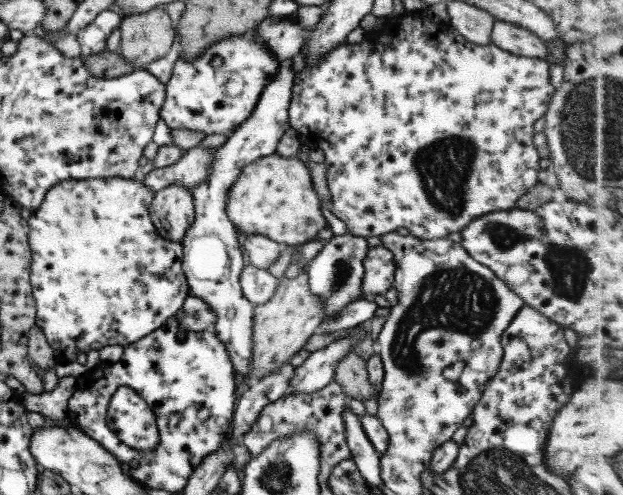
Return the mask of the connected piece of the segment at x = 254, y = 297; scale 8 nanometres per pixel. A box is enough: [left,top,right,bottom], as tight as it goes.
[239,263,278,306]

